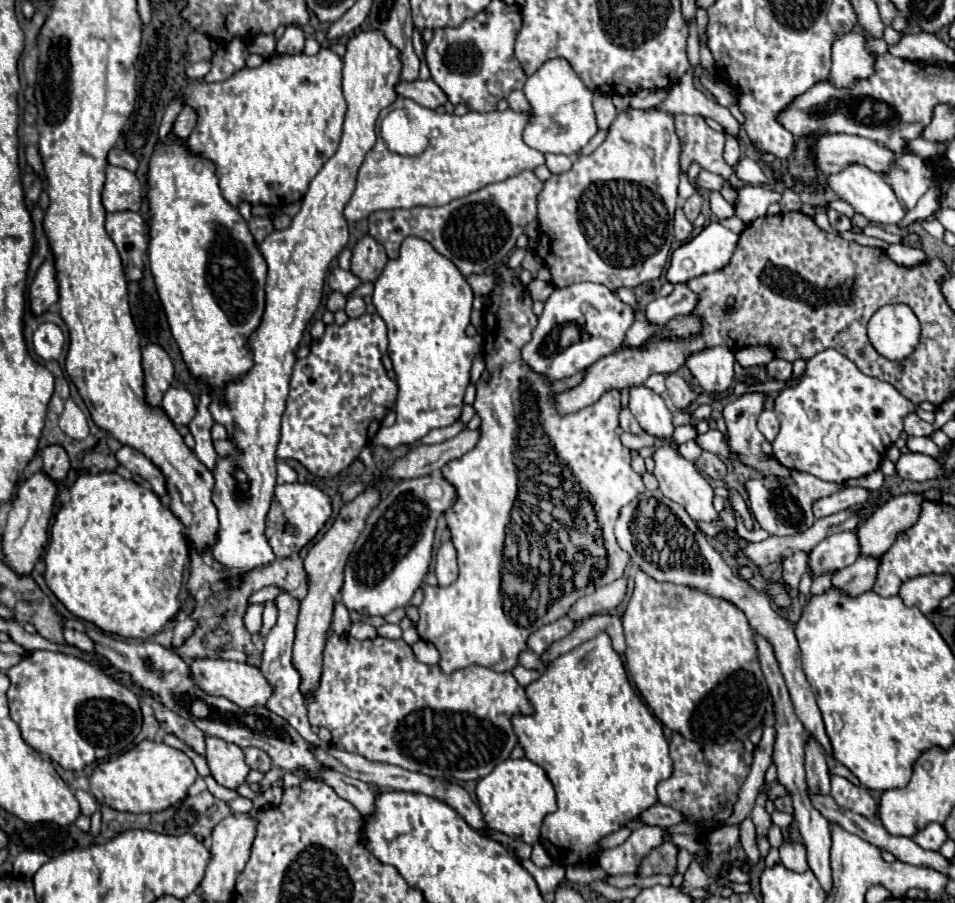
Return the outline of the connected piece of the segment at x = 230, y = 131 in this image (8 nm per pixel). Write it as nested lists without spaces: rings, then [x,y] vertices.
[[[322,48],[316,56],[276,54],[264,60],[258,68],[242,68],[224,82],[190,80],[180,88],[178,98],[192,106],[198,114],[194,132],[188,136],[188,150],[210,160],[216,166],[220,190],[226,202],[238,208],[242,202],[252,206],[288,206],[302,200],[310,180],[318,168],[334,156],[342,124],[346,116],[346,100],[342,94],[342,60],[330,48]]]

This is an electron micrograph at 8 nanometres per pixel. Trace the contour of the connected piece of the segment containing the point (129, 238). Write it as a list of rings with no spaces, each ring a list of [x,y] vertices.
[[[114,212],[106,216],[106,232],[114,240],[128,280],[140,282],[148,256],[148,222],[136,212]]]

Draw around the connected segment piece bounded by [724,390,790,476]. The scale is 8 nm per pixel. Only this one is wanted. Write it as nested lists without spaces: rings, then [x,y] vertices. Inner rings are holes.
[[[744,392],[742,396],[738,396],[736,400],[732,400],[730,404],[726,404],[724,408],[724,420],[726,420],[726,426],[728,426],[728,446],[738,452],[742,456],[742,462],[746,466],[752,466],[764,474],[776,474],[776,476],[790,476],[790,470],[784,468],[782,464],[778,464],[774,458],[764,458],[764,454],[760,454],[760,444],[764,442],[764,436],[760,434],[758,426],[756,426],[756,420],[760,416],[760,412],[764,410],[764,404],[766,404],[766,398],[768,394],[766,392]]]

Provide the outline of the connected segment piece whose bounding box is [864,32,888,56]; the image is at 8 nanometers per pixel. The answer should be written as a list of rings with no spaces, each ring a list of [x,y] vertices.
[[[864,32],[864,36],[866,36],[866,46],[870,48],[870,52],[876,52],[878,56],[882,56],[882,54],[888,52],[888,44],[886,44],[884,40],[874,40],[874,38],[868,36],[866,32]]]

